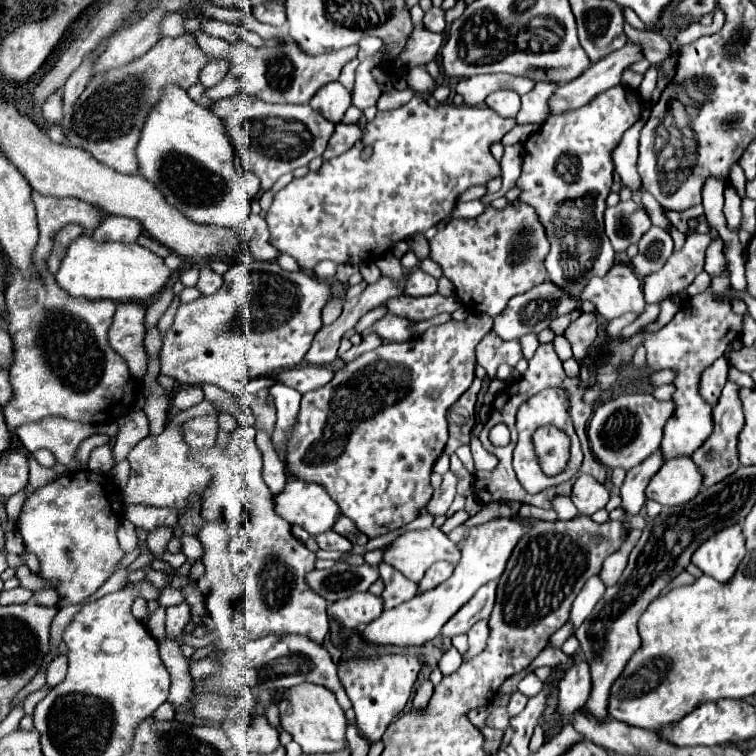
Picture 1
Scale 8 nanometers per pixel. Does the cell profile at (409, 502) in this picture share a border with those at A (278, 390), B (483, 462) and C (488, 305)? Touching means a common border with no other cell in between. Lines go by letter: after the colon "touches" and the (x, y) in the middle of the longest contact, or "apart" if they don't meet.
A: touches (294, 424)
B: apart
C: touches (482, 313)

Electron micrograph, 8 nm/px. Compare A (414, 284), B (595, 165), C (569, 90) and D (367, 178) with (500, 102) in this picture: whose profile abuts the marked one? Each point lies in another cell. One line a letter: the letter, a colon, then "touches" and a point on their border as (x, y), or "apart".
A: apart
B: apart
C: apart
D: touches (497, 113)

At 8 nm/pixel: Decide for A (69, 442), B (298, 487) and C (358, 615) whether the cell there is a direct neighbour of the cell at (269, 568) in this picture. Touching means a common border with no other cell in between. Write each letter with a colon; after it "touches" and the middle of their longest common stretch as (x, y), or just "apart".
A: apart
B: touches (278, 514)
C: touches (327, 613)

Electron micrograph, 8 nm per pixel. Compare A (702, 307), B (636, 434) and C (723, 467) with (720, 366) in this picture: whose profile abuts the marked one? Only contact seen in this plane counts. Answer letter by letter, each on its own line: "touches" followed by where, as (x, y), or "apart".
A: touches (699, 381)
B: apart
C: touches (720, 393)

